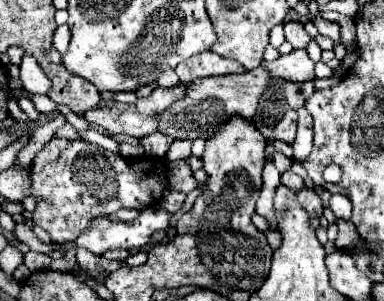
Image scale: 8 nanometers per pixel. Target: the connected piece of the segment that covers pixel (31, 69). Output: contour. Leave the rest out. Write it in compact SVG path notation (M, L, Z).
M26 53L20 64L20 80L22 80L22 86L34 94L48 94L52 86L48 78L42 74L42 68L38 66L37 60Z

